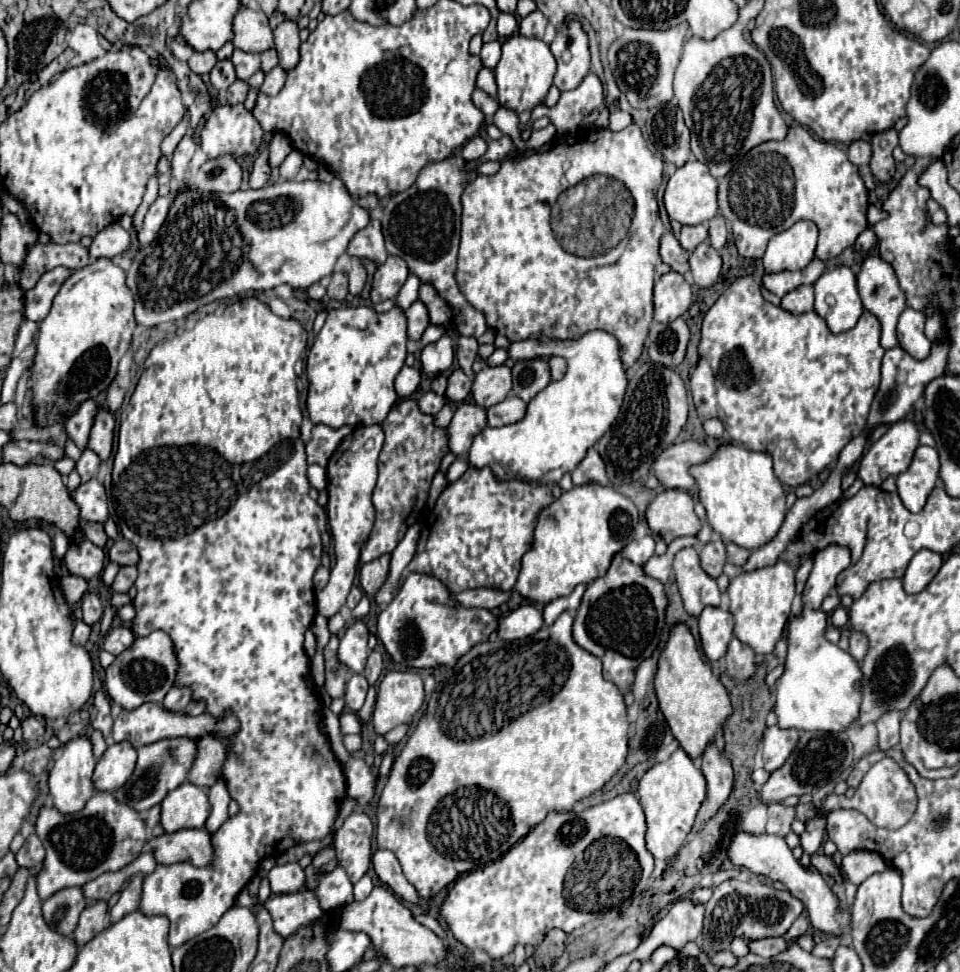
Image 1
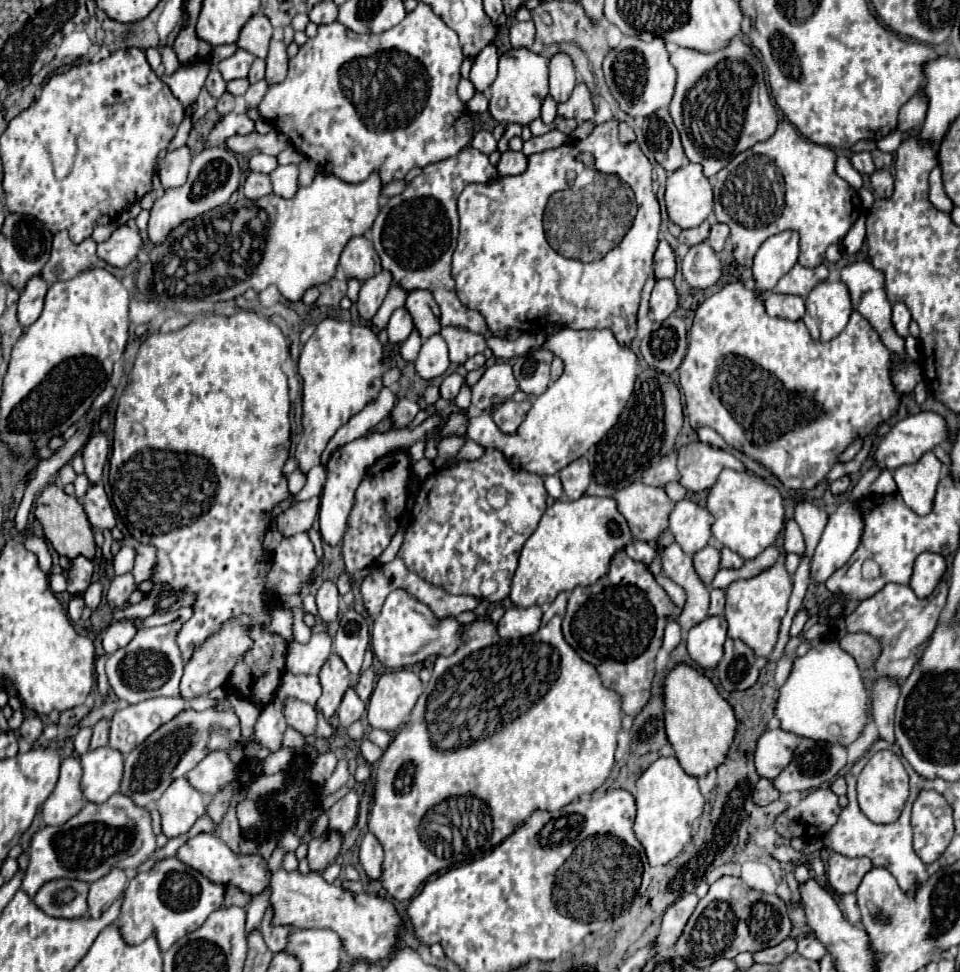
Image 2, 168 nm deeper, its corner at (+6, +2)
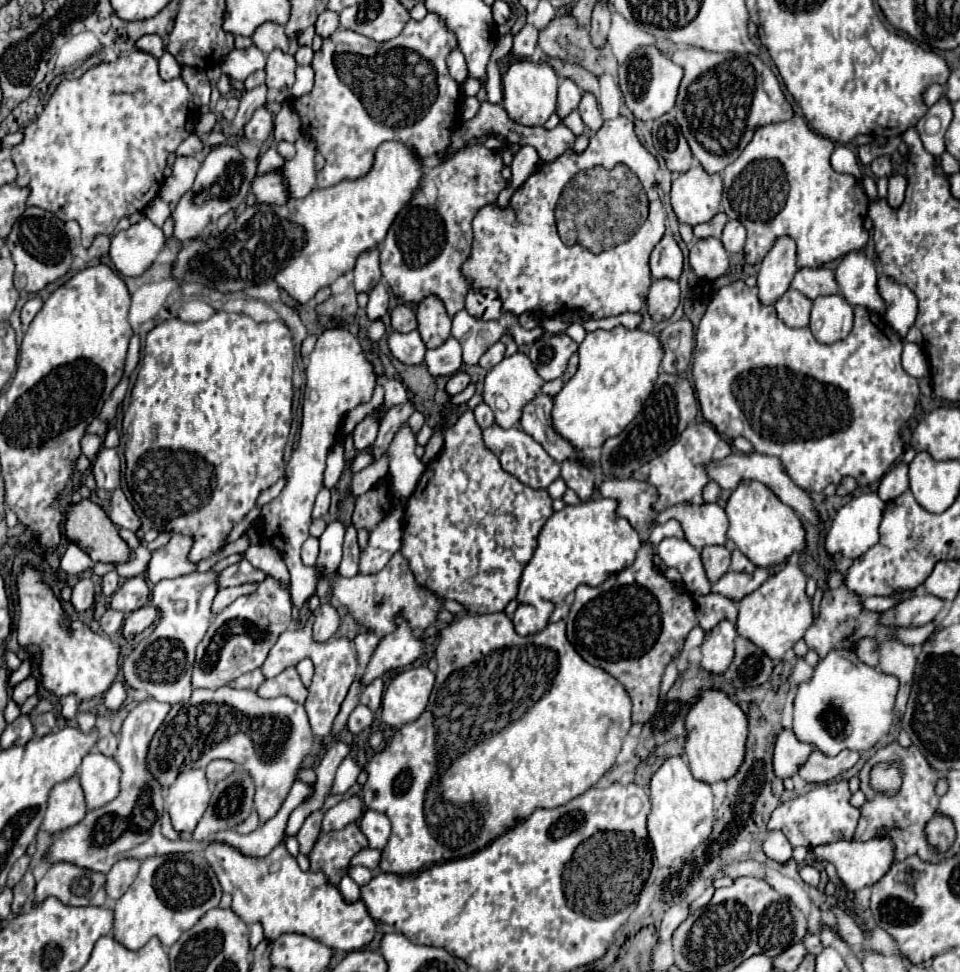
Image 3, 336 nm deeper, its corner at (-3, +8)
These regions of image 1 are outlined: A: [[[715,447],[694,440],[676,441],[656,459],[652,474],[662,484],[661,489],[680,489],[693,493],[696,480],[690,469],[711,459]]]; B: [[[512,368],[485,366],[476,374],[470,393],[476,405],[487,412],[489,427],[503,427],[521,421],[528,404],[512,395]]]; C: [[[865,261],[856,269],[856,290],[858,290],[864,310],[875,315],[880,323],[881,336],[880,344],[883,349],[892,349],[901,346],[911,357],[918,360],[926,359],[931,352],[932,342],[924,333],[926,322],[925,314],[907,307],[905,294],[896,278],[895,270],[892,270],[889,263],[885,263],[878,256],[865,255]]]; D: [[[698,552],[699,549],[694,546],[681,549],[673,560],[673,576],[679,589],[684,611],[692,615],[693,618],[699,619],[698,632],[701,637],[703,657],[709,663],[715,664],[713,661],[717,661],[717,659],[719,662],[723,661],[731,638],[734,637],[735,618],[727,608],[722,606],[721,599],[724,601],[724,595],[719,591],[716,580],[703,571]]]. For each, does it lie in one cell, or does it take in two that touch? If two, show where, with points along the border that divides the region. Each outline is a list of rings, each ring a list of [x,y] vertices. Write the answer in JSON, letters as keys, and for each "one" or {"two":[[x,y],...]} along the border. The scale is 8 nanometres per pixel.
{"A":"one","B":{"two":[[511,393],[498,402],[486,410]]},"C":{"two":[[906,306],[898,316],[895,327],[898,345]]},"D":{"two":[[721,606],[707,606],[698,617]]}}

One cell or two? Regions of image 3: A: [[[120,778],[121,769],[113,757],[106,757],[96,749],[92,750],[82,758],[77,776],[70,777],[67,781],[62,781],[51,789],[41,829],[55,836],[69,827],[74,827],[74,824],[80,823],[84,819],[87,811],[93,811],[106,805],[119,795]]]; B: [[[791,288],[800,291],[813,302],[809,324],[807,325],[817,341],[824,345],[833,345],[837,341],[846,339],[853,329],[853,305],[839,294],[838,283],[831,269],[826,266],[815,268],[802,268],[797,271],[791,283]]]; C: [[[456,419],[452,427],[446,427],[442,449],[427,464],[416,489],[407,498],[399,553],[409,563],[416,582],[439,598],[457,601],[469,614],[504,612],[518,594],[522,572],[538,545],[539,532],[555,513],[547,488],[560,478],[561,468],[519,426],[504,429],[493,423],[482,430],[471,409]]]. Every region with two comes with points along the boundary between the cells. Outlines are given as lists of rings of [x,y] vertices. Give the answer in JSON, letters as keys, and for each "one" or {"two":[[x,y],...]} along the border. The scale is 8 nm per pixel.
{"A":{"two":[[77,775],[83,793],[87,810]]},"B":{"two":[[838,294],[817,296],[812,301]]},"C":{"two":[[483,430],[482,442],[498,459],[503,470],[528,486],[546,489]]}}

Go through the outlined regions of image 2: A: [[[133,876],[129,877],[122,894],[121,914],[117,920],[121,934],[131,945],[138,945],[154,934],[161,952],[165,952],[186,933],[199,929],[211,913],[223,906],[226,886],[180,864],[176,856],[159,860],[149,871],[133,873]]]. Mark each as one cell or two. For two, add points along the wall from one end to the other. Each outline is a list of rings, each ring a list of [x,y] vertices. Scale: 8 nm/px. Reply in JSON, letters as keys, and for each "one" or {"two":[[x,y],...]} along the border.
{"A":"one"}

